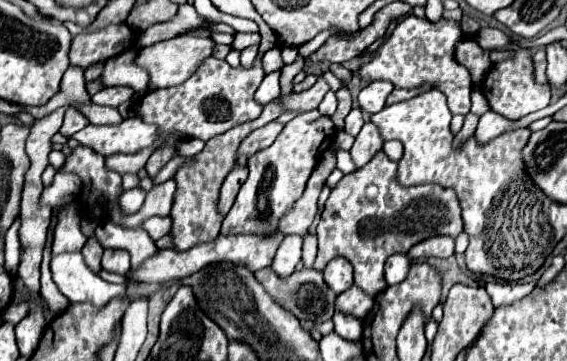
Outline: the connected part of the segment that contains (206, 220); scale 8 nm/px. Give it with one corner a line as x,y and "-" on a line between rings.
277,99
271,101
269,105
263,107
263,113
249,121
243,123
241,127
233,127
213,139
207,141
205,149
195,155
193,163
185,163
177,173
175,173
175,181
177,181
177,191
175,191
175,199
173,199
173,209
171,209
171,219
173,219
173,227
171,233
175,237
175,249
183,251
183,249
191,249
199,243
205,241
213,241
219,235
221,229
221,215
217,213
217,197
219,197
219,187
225,179
225,175
231,171
231,167
235,165
235,151
239,147
239,143
255,129
267,125
269,121
277,119
281,115
281,109
277,107

